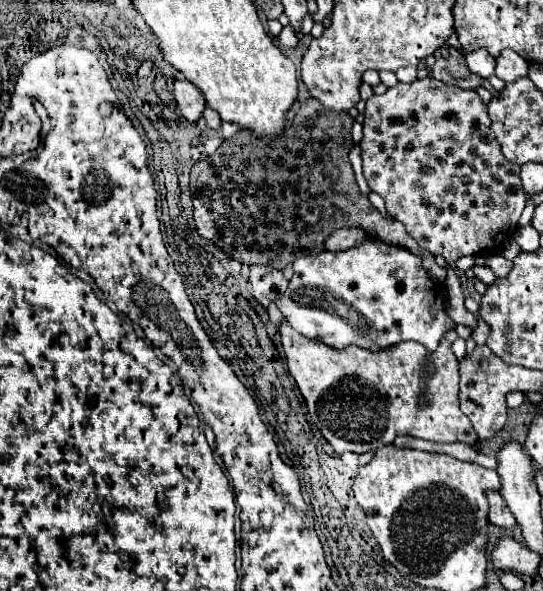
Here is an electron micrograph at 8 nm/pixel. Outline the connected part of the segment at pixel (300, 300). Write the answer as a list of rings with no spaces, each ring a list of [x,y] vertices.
[[[366,239],[346,251],[322,251],[320,255],[296,259],[290,287],[276,305],[300,335],[318,339],[336,349],[344,349],[348,343],[354,343],[370,351],[380,351],[394,343],[412,339],[422,343],[428,351],[434,351],[440,337],[454,327],[444,311],[444,293],[440,293],[436,283],[428,277],[422,267],[422,259],[406,247],[388,245],[376,239]]]

